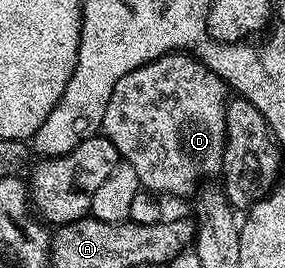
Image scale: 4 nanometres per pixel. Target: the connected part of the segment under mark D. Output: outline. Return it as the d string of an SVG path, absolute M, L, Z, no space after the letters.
M184 52L164 54L154 62L135 68L135 72L127 72L127 76L115 84L111 100L107 100L107 112L103 112L101 130L104 137L115 144L118 155L135 168L135 176L139 176L146 191L192 195L202 183L212 179L209 178L212 174L213 177L220 175L225 147L226 101L225 81L202 62Z

